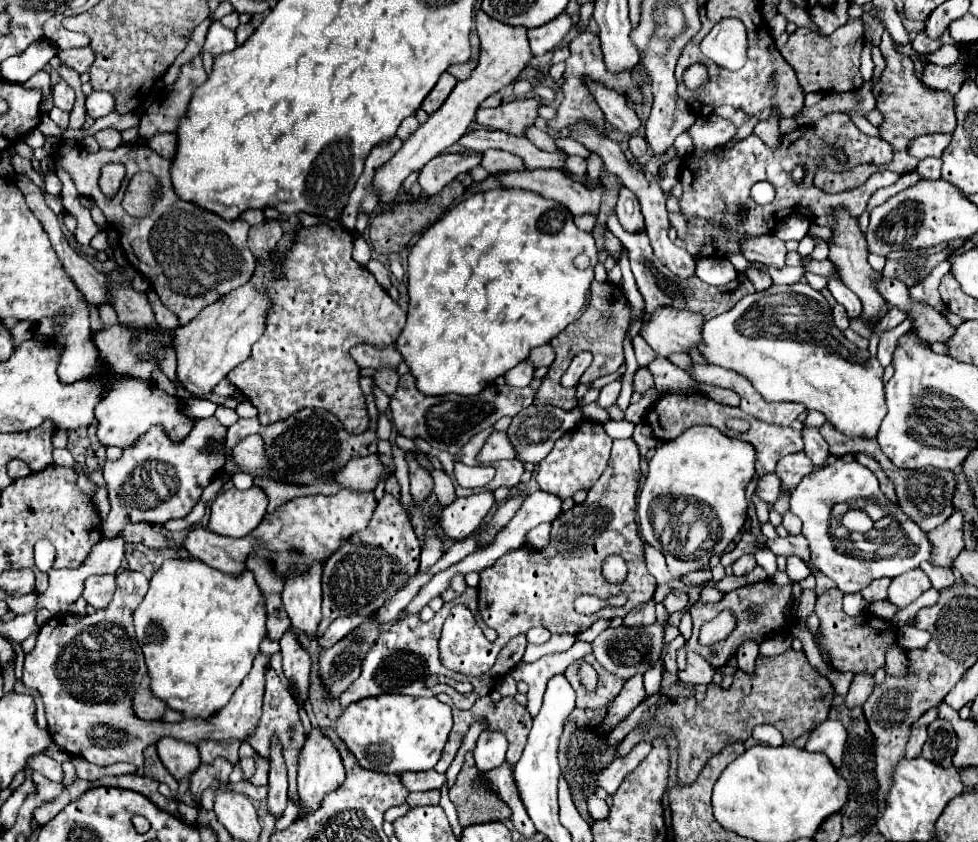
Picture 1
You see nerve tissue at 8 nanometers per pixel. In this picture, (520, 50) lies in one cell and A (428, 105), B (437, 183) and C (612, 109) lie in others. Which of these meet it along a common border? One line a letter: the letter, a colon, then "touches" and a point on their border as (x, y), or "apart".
A: touches (445, 99)
B: touches (430, 159)
C: apart

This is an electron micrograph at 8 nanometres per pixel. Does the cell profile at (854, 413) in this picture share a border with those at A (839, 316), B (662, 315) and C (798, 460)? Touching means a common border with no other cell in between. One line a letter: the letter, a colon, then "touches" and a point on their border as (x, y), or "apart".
A: touches (834, 322)
B: touches (701, 335)
C: apart

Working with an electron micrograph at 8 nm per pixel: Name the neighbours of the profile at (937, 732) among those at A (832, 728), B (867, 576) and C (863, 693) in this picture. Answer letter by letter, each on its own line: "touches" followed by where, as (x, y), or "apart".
A: apart
B: apart
C: apart

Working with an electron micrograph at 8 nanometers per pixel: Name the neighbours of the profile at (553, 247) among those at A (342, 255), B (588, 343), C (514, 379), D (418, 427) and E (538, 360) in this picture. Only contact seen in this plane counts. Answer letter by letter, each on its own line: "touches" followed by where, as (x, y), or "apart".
A: touches (402, 328)
B: touches (578, 318)
C: touches (514, 366)
D: touches (446, 392)
E: touches (535, 347)

